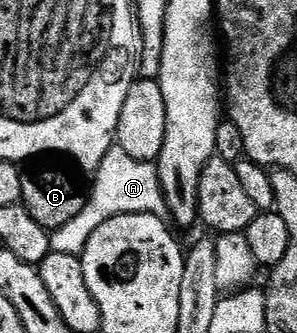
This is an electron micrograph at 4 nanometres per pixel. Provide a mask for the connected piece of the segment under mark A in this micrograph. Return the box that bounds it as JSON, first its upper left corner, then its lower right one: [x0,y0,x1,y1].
[50,147,167,256]

